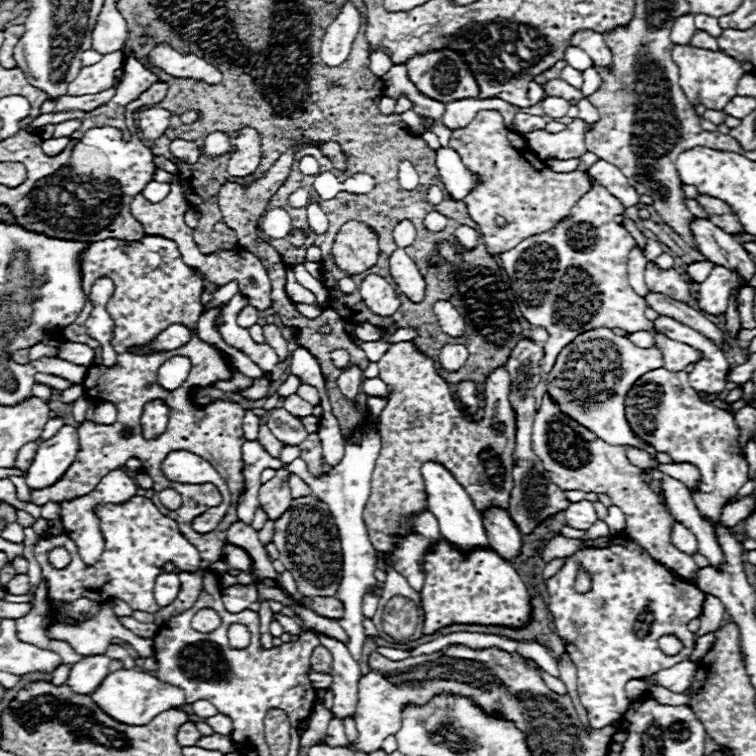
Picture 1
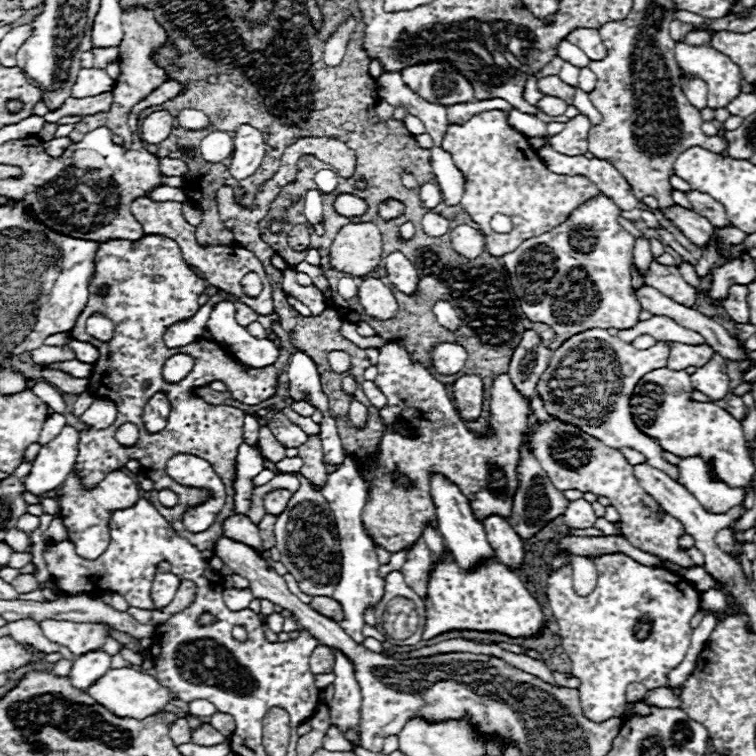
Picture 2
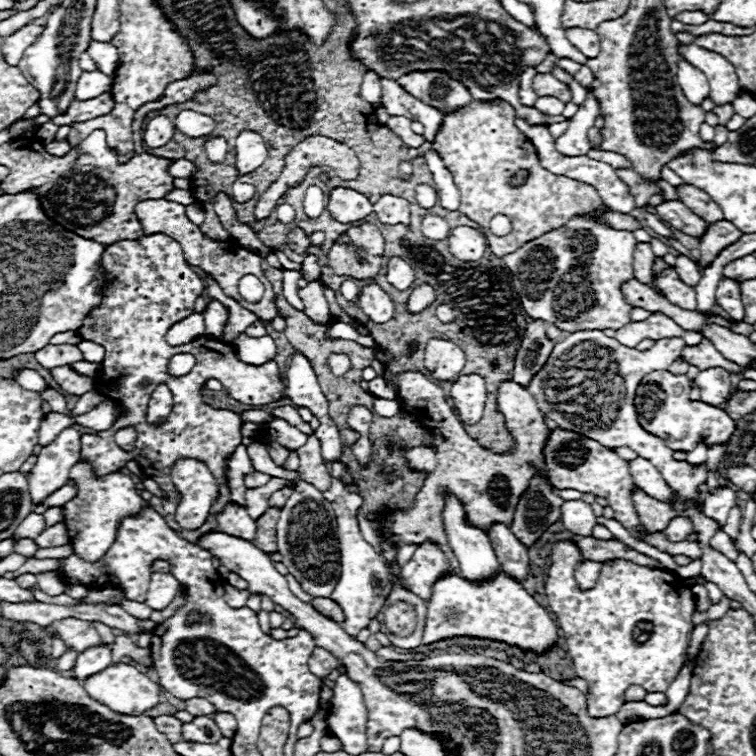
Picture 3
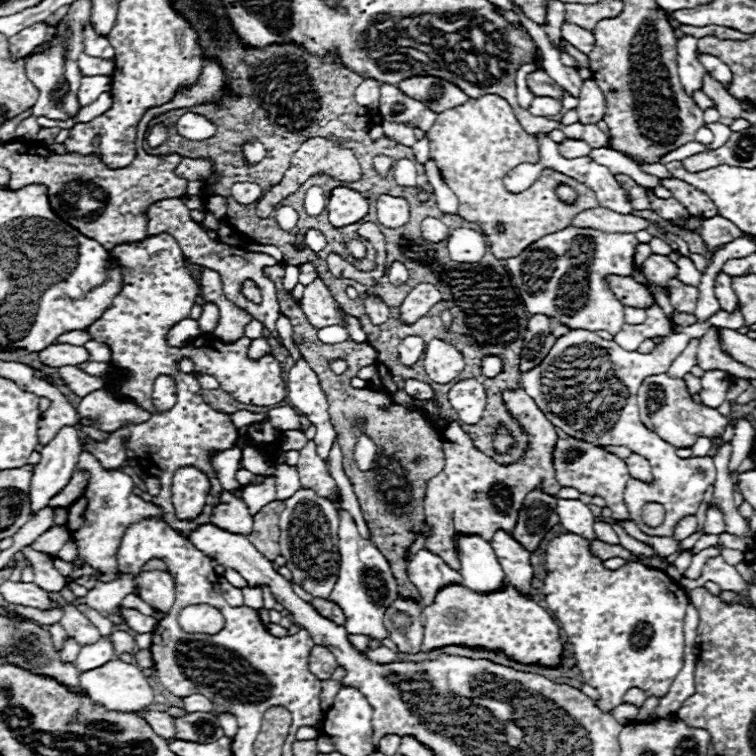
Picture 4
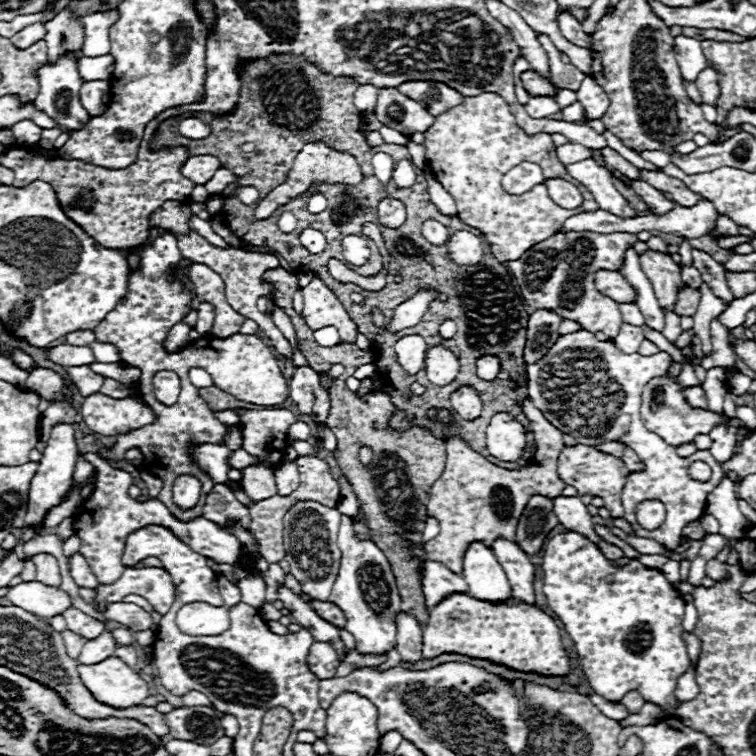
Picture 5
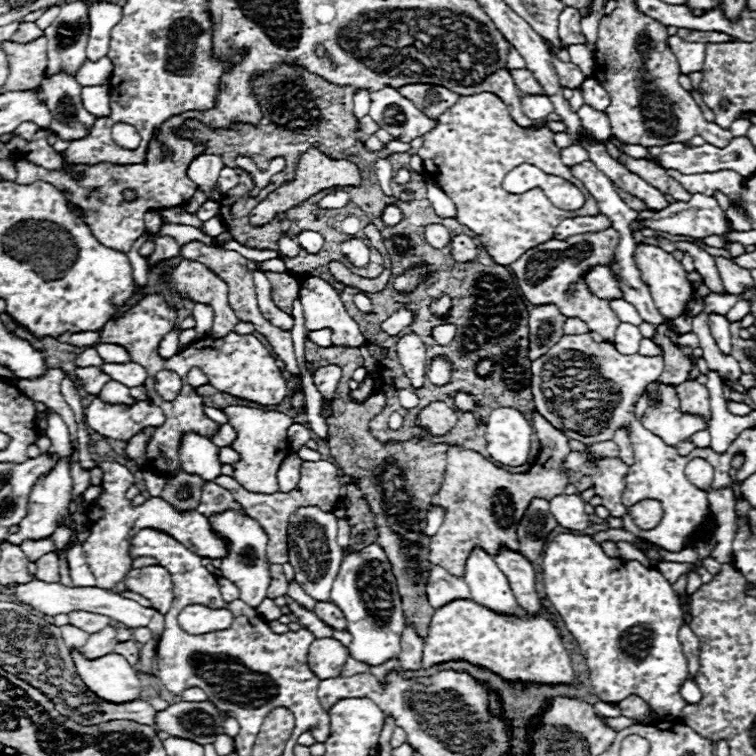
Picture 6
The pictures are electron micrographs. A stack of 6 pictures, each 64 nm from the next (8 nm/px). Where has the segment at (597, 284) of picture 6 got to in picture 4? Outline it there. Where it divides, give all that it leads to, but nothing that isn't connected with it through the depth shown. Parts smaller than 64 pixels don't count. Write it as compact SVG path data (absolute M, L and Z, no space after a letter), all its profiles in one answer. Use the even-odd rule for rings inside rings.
M610 276L608 282L612 284L612 290L616 292L618 300L624 306L648 308L648 306L654 304L654 298L648 292L648 288L642 286L642 284L638 284L634 278L628 278L628 276Z

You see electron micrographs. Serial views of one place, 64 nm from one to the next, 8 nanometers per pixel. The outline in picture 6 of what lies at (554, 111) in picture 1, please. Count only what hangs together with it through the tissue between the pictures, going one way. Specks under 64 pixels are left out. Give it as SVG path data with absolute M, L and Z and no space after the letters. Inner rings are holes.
M528 94L528 96L522 98L522 110L532 120L538 120L538 118L546 118L550 112L554 112L554 104L550 102L548 96L540 96L540 94L532 96L532 94Z

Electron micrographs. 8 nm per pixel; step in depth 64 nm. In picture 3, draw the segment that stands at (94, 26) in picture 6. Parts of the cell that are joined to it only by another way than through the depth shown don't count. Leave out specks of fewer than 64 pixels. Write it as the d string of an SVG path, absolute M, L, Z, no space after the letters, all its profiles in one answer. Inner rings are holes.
M92 40L90 48L88 48L88 54L96 62L98 70L102 70L108 76L116 74L116 68L118 68L118 50L112 44L96 44Z

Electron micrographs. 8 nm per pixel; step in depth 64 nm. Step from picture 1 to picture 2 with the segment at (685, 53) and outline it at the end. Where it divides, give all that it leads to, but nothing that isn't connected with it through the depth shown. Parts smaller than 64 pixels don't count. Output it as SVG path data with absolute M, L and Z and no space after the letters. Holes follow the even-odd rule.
M678 42L674 48L682 74L698 76L708 86L708 108L724 108L740 94L742 70L722 52L708 46L688 46Z

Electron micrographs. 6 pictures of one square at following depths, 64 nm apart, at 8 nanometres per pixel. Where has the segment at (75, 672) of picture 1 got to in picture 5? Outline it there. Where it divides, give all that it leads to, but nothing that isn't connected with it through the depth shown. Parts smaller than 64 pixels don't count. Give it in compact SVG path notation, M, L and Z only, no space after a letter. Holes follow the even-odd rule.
M106 630L96 640L88 640L76 660L78 660L78 664L88 664L88 666L98 664L98 662L114 656L114 650L116 650L116 642L114 642L112 634Z

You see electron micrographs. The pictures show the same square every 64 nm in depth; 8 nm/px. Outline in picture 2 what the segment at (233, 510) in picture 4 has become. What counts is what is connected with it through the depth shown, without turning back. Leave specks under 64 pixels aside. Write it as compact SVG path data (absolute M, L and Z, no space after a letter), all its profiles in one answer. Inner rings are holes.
M234 514L230 516L226 522L224 522L224 536L236 540L236 542L242 542L250 548L254 548L256 552L262 554L262 558L268 558L268 552L262 550L262 540L260 540L260 530L256 524L250 522L248 516L240 516L240 514Z

